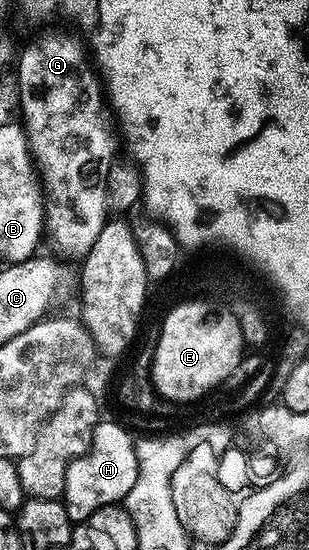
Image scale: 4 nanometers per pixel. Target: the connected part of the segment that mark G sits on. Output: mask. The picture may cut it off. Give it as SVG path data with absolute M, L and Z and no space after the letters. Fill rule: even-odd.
M50 36L47 40L34 40L23 52L21 49L17 64L18 104L22 107L20 120L26 130L26 141L30 144L30 155L44 197L44 236L60 255L78 262L88 254L92 242L100 238L100 230L104 230L108 219L106 179L116 156L115 133L106 129L106 120L102 117L104 88L88 59L83 41L78 38L60 40Z

